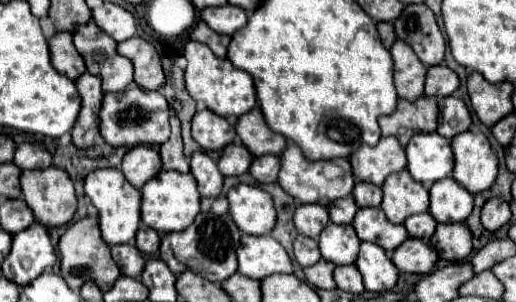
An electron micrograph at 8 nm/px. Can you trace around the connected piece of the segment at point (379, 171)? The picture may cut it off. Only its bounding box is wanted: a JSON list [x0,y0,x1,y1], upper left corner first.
[348,136,406,186]

